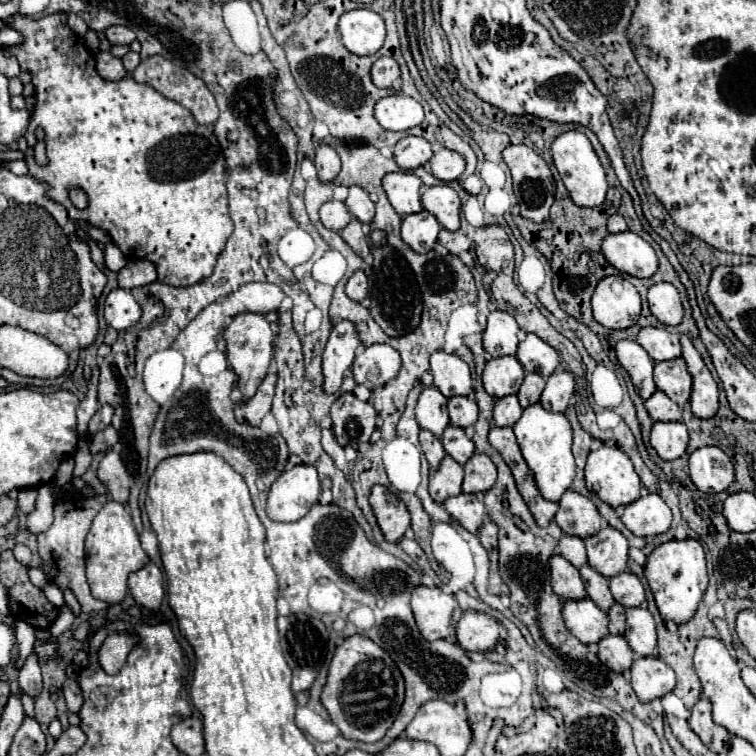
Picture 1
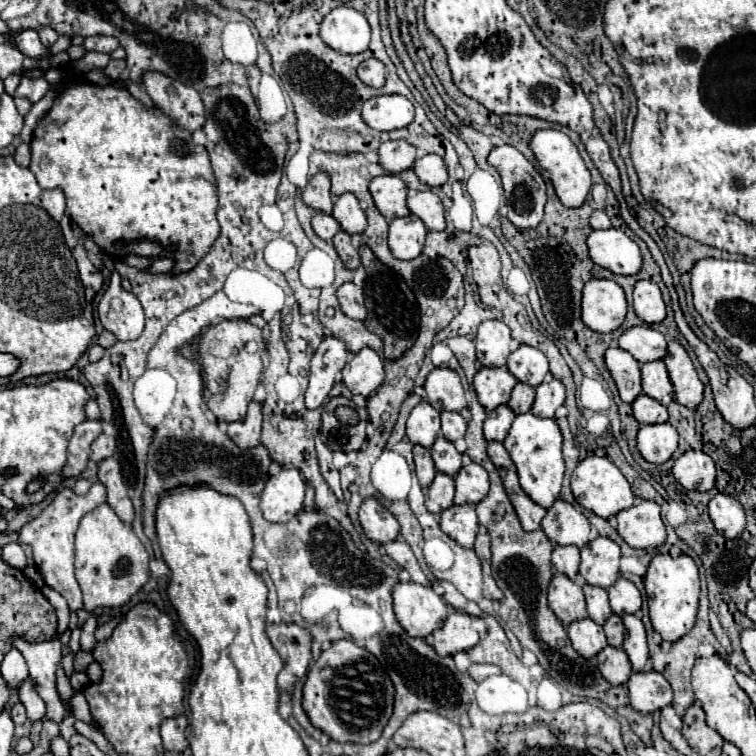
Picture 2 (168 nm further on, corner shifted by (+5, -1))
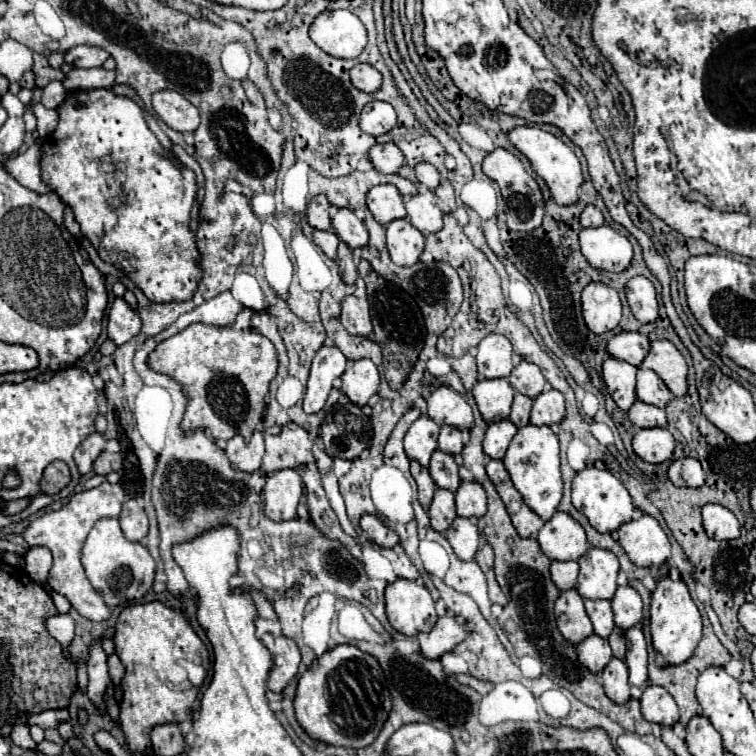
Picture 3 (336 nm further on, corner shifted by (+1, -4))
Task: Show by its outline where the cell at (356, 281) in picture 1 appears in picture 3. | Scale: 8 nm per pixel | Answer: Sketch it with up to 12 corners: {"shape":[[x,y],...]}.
{"shape":[[346,297],[342,325],[350,335],[372,335],[366,297]]}

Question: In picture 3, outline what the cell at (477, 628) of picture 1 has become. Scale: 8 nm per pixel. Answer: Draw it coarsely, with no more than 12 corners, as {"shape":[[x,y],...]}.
{"shape":[[452,615],[438,617],[430,633],[418,633],[420,653],[438,659],[468,637]]}

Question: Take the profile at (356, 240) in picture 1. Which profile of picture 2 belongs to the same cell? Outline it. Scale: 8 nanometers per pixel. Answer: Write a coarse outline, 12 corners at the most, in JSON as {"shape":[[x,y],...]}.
{"shape":[[344,230],[332,238],[344,266],[360,266],[358,250],[352,246],[350,234]]}

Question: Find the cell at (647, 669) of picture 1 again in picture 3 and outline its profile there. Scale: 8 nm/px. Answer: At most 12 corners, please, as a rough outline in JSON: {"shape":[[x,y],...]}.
{"shape":[[648,685],[642,715],[648,723],[670,727],[678,707],[662,687]]}

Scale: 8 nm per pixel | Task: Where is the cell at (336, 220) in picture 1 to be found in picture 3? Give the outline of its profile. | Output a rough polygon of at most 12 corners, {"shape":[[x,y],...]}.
{"shape":[[314,231],[314,243],[336,259],[340,239],[334,231]]}

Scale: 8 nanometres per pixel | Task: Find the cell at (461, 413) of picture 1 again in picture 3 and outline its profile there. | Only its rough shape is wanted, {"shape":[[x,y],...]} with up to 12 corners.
{"shape":[[444,425],[438,449],[450,455],[462,451],[462,433]]}

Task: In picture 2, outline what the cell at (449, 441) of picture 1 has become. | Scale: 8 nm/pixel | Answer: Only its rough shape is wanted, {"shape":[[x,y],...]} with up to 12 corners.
{"shape":[[438,436],[430,448],[438,472],[454,476],[462,454]]}

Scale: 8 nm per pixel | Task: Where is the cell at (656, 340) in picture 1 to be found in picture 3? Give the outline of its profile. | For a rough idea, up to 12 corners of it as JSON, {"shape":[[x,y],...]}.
{"shape":[[618,333],[606,343],[614,359],[640,365],[650,349],[642,333]]}

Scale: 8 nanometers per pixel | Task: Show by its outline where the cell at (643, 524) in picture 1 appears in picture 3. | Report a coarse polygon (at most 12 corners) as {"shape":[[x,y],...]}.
{"shape":[[642,515],[618,529],[618,543],[638,567],[670,559],[660,523]]}

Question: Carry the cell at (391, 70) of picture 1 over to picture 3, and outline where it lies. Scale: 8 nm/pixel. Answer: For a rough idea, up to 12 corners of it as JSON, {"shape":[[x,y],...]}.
{"shape":[[368,63],[350,69],[350,81],[364,93],[382,85],[382,75]]}

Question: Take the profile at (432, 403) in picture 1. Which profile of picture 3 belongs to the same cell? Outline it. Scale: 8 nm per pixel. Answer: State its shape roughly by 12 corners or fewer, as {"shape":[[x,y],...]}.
{"shape":[[418,417],[406,437],[410,461],[428,467],[438,447],[440,427]]}

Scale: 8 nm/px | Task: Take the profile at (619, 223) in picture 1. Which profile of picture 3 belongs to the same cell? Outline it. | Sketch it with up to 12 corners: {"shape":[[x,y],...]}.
{"shape":[[586,205],[580,217],[582,227],[600,227],[604,217],[594,205]]}

